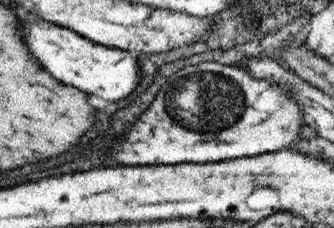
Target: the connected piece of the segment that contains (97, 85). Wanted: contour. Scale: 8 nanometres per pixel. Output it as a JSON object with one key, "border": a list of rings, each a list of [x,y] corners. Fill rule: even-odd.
{"border":[[[25,17],[19,19],[23,25],[23,39],[31,51],[33,57],[47,69],[47,73],[61,81],[63,85],[71,85],[79,91],[85,91],[89,95],[97,95],[105,101],[119,101],[131,95],[135,87],[141,81],[141,71],[135,61],[135,56],[129,52],[119,49],[109,48],[88,41],[81,34],[75,33],[71,29],[65,29],[60,25],[47,21],[27,21]]]}

